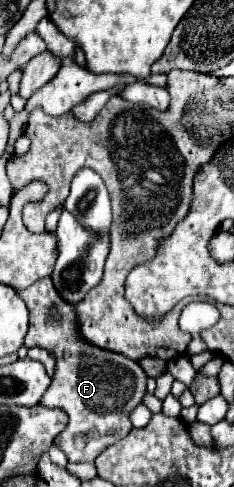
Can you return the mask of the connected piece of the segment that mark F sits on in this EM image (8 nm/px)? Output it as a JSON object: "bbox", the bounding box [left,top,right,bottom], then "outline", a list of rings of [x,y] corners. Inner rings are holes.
{"bbox":[17,278,147,462],"outline":[[[43,278],[25,290],[17,290],[29,310],[29,332],[25,346],[39,346],[57,358],[55,376],[41,404],[49,408],[61,408],[69,416],[67,428],[55,438],[55,444],[67,454],[69,462],[93,462],[99,452],[125,438],[131,430],[129,412],[141,404],[147,388],[147,374],[139,362],[103,348],[95,348],[79,336],[75,320],[75,306],[63,300],[51,278]]]}

